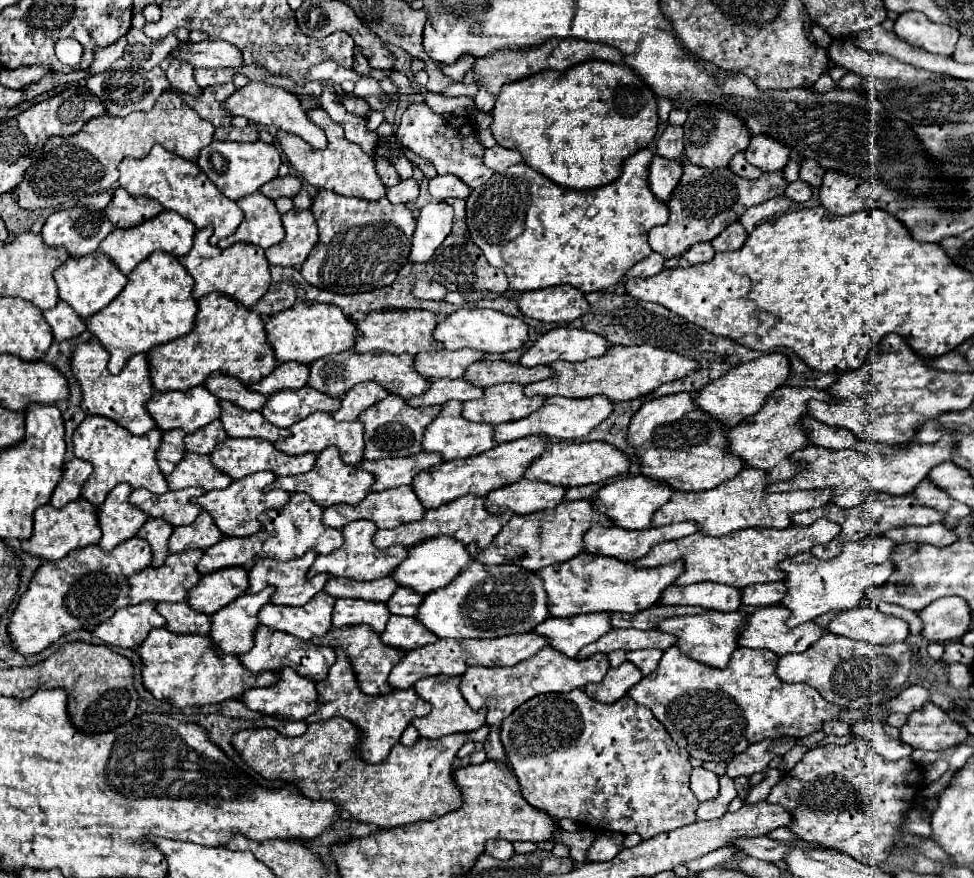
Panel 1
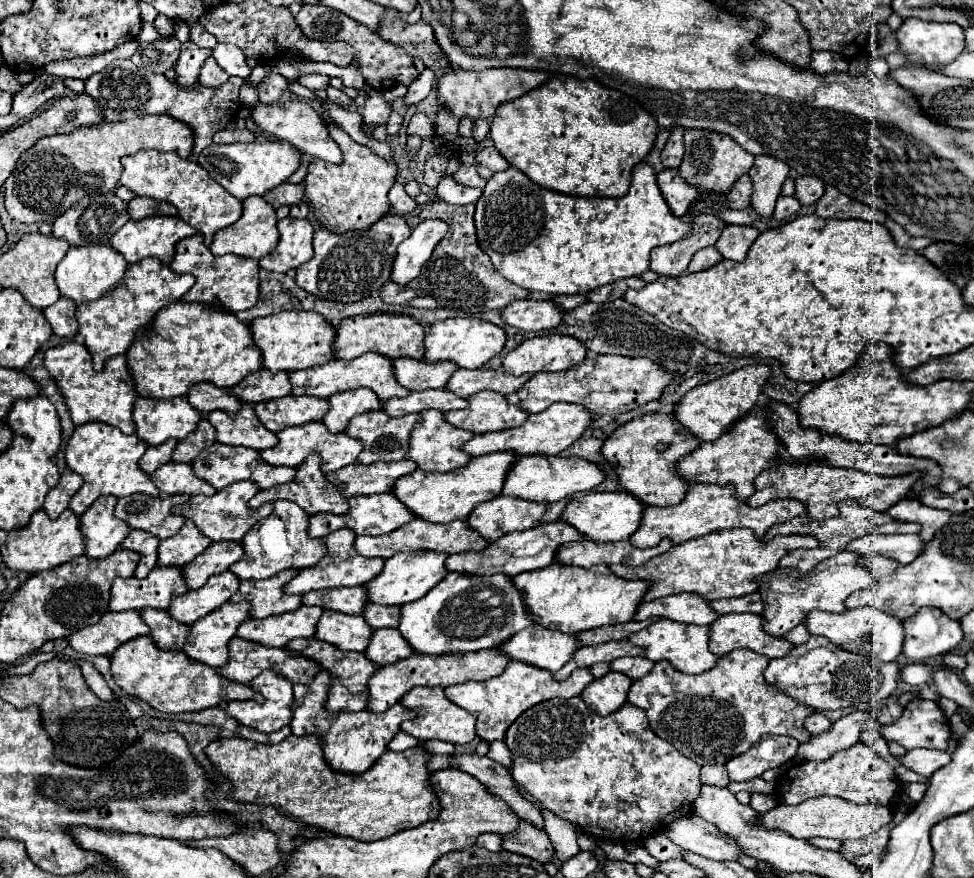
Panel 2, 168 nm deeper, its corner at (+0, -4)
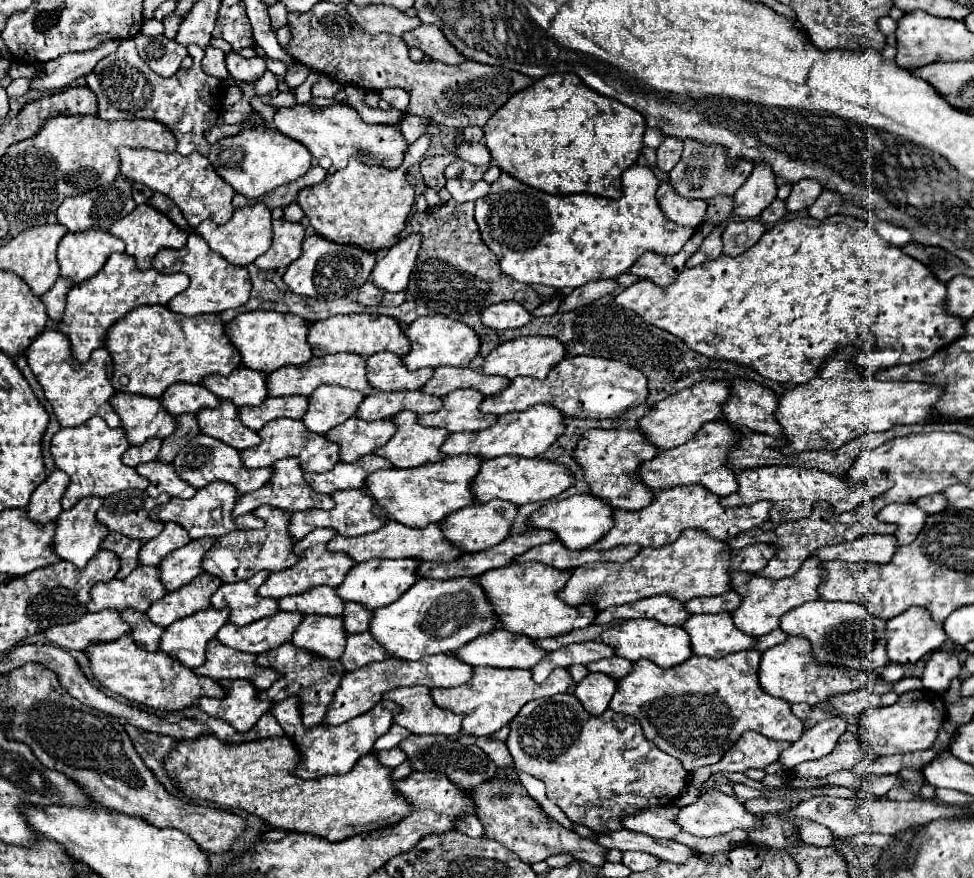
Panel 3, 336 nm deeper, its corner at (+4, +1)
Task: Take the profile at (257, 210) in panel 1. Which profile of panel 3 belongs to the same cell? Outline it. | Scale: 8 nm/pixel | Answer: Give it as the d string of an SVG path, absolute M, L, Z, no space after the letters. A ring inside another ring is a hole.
M257 203L253 207L235 209L233 217L225 225L215 225L213 221L203 221L201 225L197 225L193 229L193 233L203 237L207 241L207 245L213 251L217 251L219 255L223 255L231 265L247 267L257 257L261 257L267 251L267 247L271 245L271 211L263 203Z

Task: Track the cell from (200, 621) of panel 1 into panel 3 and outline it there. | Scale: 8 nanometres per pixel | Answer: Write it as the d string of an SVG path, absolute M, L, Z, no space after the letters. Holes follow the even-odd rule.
M125 609L125 611L121 611L121 617L131 627L129 635L133 637L133 641L141 649L145 649L145 651L157 651L159 649L159 637L163 635L163 629L157 627L155 623L151 623L145 613Z

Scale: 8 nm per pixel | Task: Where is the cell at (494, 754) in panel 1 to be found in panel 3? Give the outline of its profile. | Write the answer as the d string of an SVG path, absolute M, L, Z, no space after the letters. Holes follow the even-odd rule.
M409 735L405 741L397 745L411 763L413 771L437 771L443 773L451 783L457 787L473 787L477 783L483 783L485 779L495 775L495 763L477 747L477 745L461 745L455 737L445 735Z

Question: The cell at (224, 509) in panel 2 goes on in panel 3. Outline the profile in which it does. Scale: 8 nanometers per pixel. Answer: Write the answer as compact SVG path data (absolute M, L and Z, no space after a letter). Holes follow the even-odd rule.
M209 483L201 489L197 489L197 493L191 497L191 499L171 499L169 503L165 505L159 505L155 509L155 519L167 523L167 521L173 521L173 523L179 523L183 529L189 531L189 537L191 539L203 539L203 537L221 537L225 533L231 533L231 531L241 531L241 529L263 529L265 523L261 519L257 519L255 515L243 515L243 517L231 517L231 507L235 505L237 501L237 491L233 491L233 487L229 487L227 483ZM213 509L219 509L221 511L221 519L215 521L211 517L211 511Z

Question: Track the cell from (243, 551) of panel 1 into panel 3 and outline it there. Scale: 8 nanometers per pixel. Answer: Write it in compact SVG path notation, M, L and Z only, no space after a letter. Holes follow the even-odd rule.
M211 537L191 541L185 547L169 553L159 563L161 583L165 585L167 591L175 591L175 589L187 585L201 573L201 559L203 559L207 547L213 547L213 541L215 539L211 539Z

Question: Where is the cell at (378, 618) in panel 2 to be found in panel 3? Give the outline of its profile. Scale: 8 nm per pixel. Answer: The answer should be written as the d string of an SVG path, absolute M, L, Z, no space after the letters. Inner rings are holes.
M345 603L345 611L343 611L343 621L345 621L345 631L351 633L363 633L367 631L369 625L369 615L371 611L367 611L363 605L359 603Z

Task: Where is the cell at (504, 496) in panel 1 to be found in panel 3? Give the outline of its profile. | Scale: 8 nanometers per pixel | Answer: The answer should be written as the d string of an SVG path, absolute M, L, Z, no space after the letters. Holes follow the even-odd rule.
M495 499L493 503L473 503L465 509L459 509L451 515L447 515L439 527L441 527L441 533L443 537L455 545L459 551L463 553L479 553L479 551L485 551L493 545L499 545L507 533L509 533L509 527L515 519L515 513L517 513L517 507L513 507L511 503L501 503L501 499Z

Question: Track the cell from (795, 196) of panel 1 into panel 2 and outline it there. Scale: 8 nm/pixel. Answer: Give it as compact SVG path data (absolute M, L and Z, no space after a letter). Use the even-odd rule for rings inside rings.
M779 196L775 212L773 212L773 218L777 218L777 220L791 218L793 214L797 214L799 208L801 208L801 202L795 196Z

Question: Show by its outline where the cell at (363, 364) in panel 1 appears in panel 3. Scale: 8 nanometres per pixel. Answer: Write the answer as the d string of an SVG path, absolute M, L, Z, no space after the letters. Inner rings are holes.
M337 353L337 355L323 355L323 357L313 357L301 367L281 367L273 373L267 375L267 395L269 397L283 397L283 395L303 395L309 397L319 385L331 383L331 385L341 385L349 389L357 389L363 395L375 393L369 383L365 383L365 359L359 355L349 355L349 353Z

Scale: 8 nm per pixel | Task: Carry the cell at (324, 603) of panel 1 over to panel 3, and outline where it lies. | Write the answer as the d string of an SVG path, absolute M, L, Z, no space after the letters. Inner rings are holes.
M279 611L273 617L265 617L245 627L233 627L231 623L225 623L215 635L215 639L231 649L259 655L291 641L291 635L297 623L301 623L301 619L301 615Z

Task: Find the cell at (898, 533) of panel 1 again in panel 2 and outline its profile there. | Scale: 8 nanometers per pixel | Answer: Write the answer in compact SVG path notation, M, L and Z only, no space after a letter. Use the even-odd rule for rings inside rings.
M867 534L853 540L847 550L857 554L881 554L909 564L925 550L925 542L919 534Z

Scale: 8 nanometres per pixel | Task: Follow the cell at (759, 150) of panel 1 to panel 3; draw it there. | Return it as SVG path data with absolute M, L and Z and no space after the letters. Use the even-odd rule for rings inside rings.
M755 167L753 175L733 195L733 215L741 219L753 219L763 213L775 201L777 185L769 167Z

